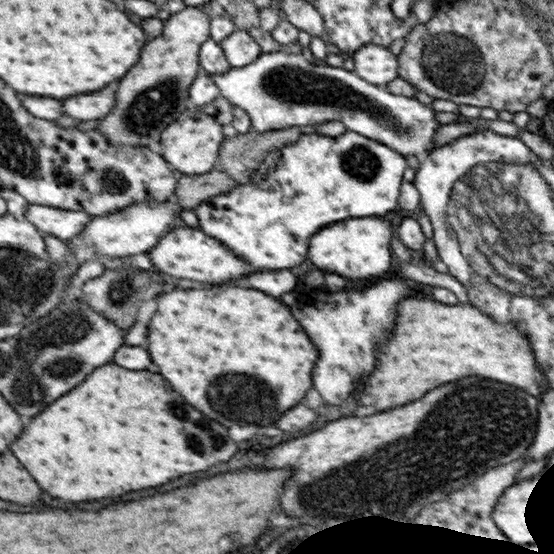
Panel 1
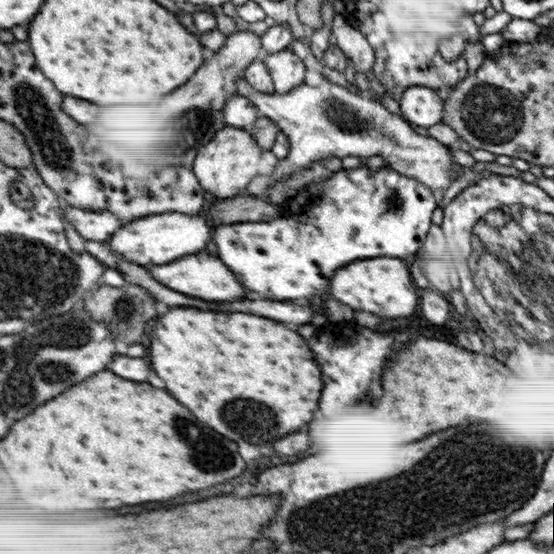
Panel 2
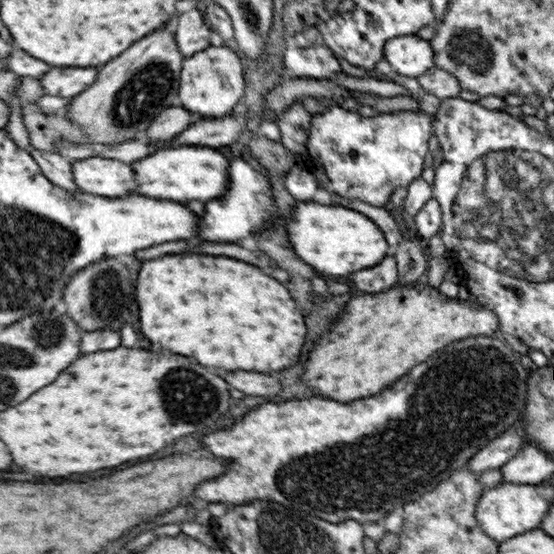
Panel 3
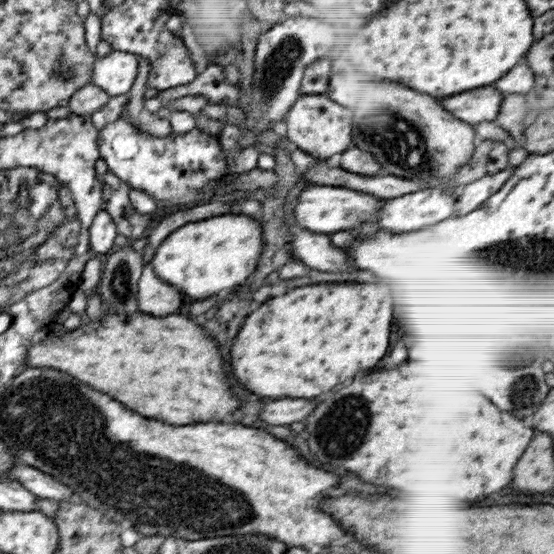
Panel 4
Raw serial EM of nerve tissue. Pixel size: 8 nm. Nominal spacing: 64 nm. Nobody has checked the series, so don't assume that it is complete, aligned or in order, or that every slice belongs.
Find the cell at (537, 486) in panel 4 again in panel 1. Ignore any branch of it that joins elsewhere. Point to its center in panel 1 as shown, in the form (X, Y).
(17, 488)

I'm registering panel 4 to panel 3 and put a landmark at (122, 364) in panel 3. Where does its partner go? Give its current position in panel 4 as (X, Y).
(401, 377)

